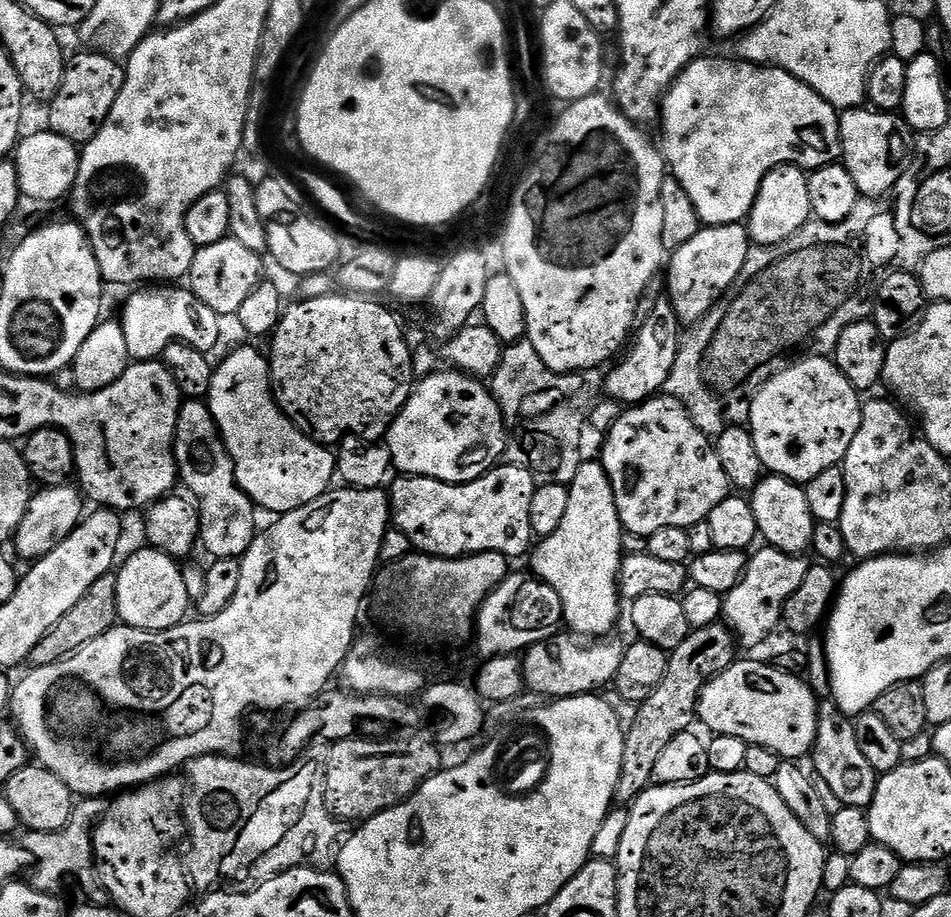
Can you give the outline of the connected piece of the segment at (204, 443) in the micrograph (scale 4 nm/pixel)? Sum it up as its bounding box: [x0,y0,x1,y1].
[176,402,258,560]

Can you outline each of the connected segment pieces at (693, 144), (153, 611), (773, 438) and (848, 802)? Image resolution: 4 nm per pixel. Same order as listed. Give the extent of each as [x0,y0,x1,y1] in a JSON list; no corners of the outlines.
[[662,58,842,226],[116,546,190,632],[746,356,861,486],[810,702,878,809]]

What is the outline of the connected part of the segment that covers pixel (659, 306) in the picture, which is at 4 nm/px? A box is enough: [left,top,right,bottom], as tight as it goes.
[604,298,682,406]

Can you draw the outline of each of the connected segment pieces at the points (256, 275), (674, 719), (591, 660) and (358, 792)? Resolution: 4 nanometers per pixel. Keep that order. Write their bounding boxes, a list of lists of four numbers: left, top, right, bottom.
[[186,238,264,317],[615,622,738,805],[523,634,625,700],[324,734,442,822]]

